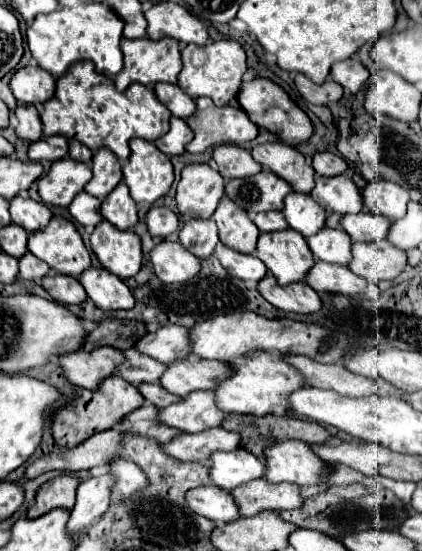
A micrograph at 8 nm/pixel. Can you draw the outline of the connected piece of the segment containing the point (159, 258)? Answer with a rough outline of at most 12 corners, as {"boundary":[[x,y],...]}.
{"boundary":[[172,241],[150,251],[162,283],[184,283],[200,259]]}

